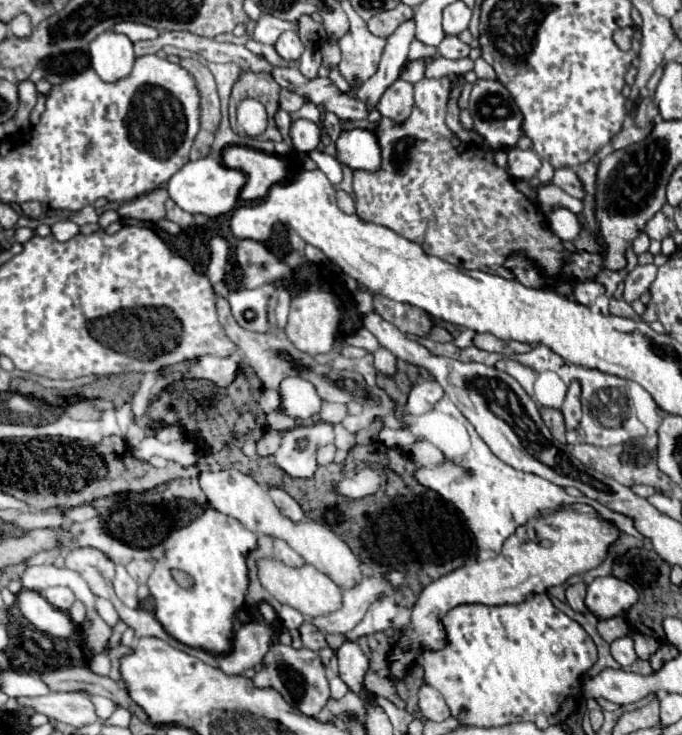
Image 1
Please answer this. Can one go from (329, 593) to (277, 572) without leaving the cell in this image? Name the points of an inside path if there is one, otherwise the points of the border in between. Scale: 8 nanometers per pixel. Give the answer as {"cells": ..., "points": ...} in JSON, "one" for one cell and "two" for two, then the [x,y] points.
{"cells":"one","points":[[303,590]]}

